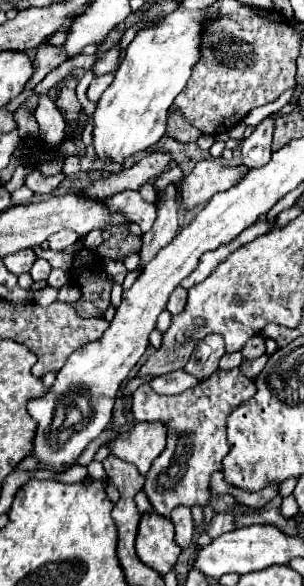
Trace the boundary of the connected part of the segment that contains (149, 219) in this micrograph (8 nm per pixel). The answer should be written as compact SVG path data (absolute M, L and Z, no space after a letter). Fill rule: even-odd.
M125 190L107 198L95 198L107 206L109 212L121 212L129 222L137 222L143 232L153 226L155 220L155 204L145 202L137 190Z

